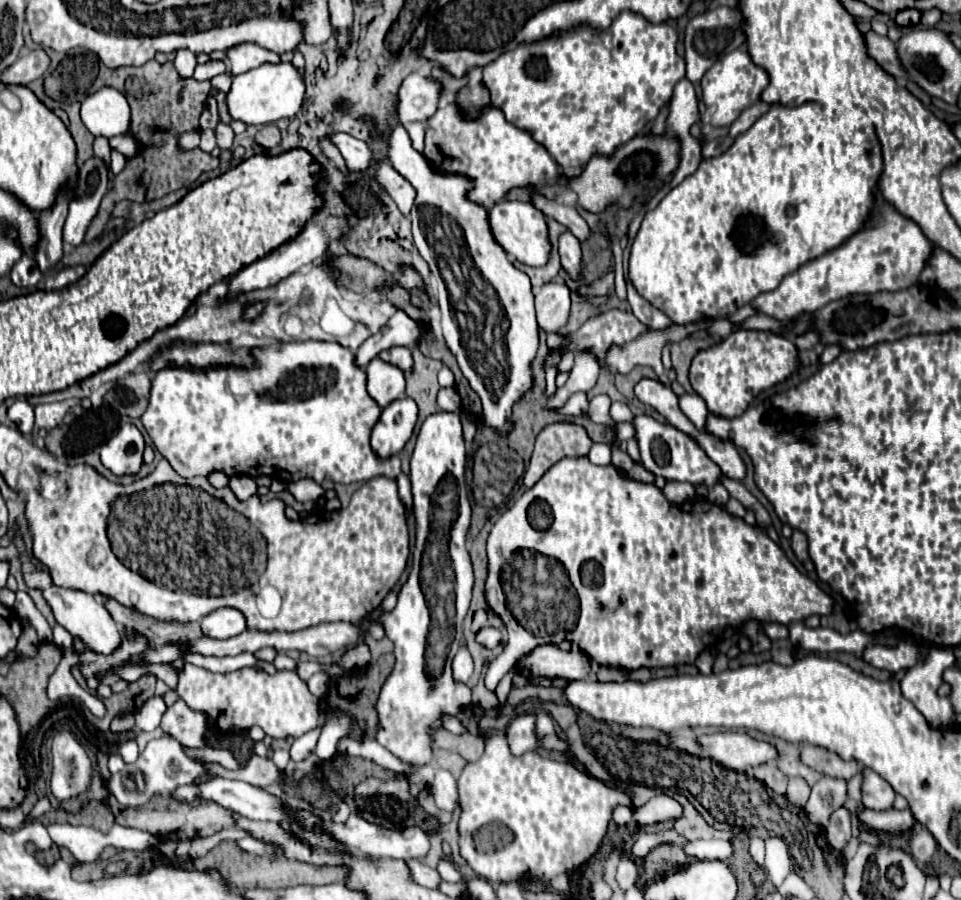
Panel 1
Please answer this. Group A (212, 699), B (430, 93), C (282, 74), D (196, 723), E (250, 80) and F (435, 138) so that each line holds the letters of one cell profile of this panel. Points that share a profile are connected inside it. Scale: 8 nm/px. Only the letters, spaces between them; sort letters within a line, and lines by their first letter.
A
B
C E
D
F

